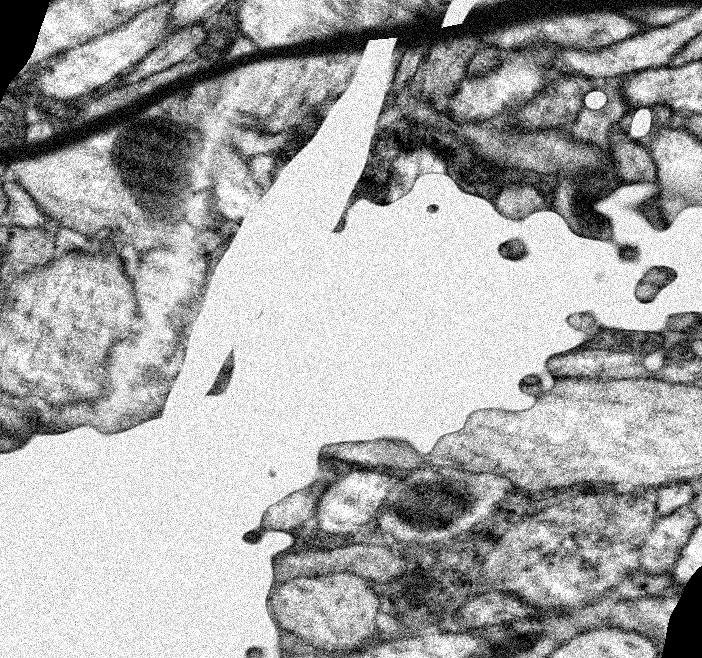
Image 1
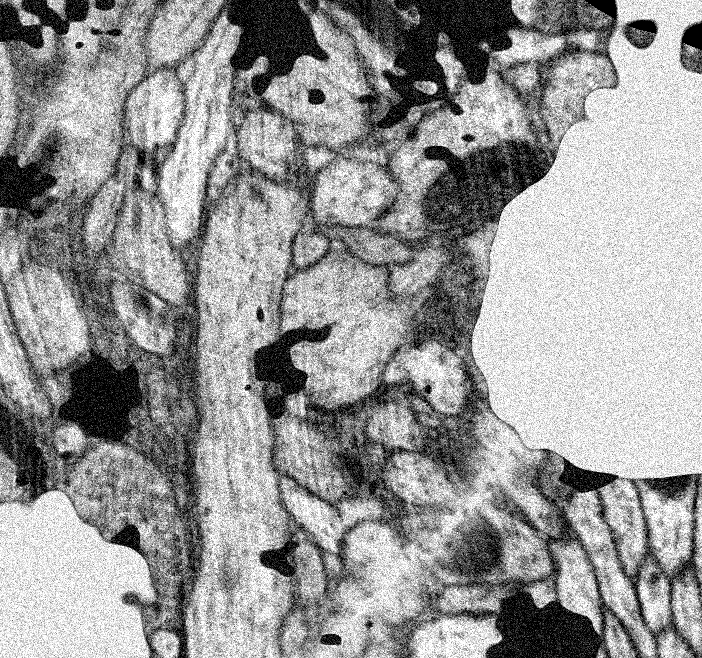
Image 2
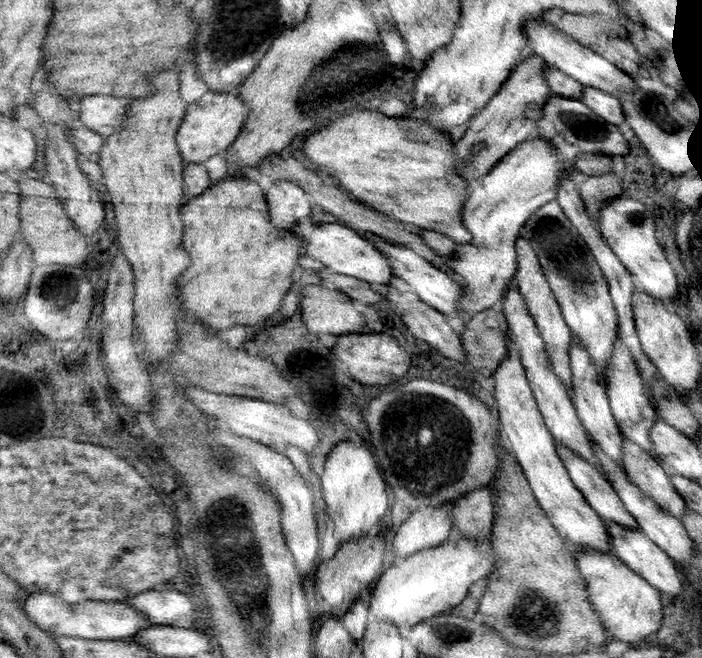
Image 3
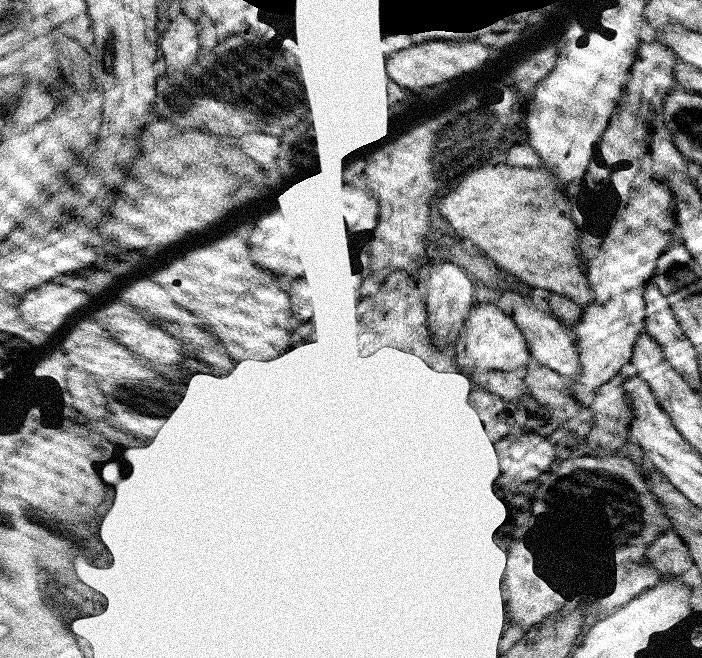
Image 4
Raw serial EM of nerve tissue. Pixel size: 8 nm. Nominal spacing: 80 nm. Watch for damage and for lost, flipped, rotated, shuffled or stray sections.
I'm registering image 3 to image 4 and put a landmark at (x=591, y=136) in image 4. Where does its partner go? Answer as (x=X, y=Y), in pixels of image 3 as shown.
(x=470, y=110)

